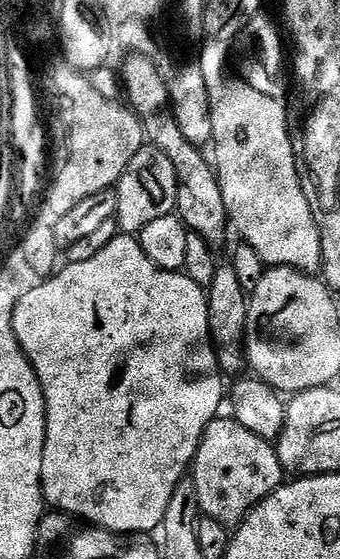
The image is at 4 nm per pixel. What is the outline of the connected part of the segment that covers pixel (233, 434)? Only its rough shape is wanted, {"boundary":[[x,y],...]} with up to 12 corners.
{"boundary":[[235,418],[190,469],[203,515],[229,526],[285,483],[273,441]]}

